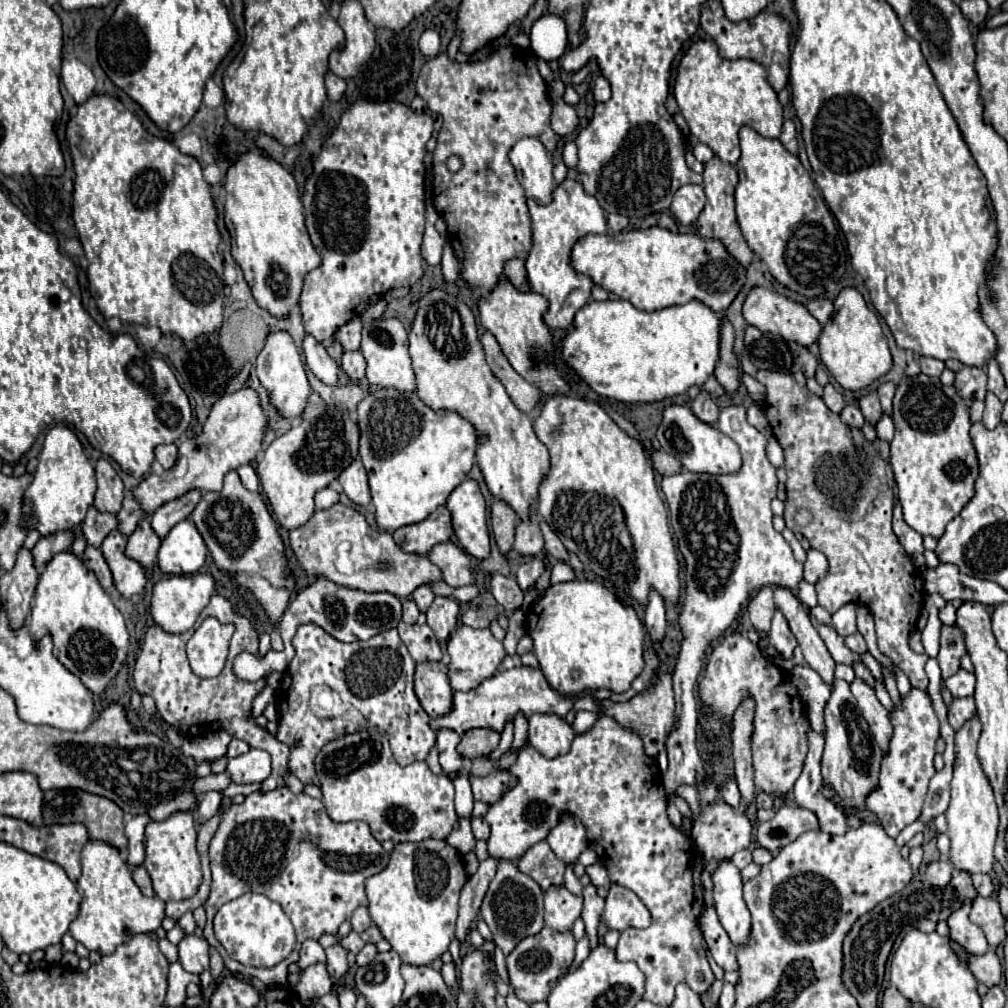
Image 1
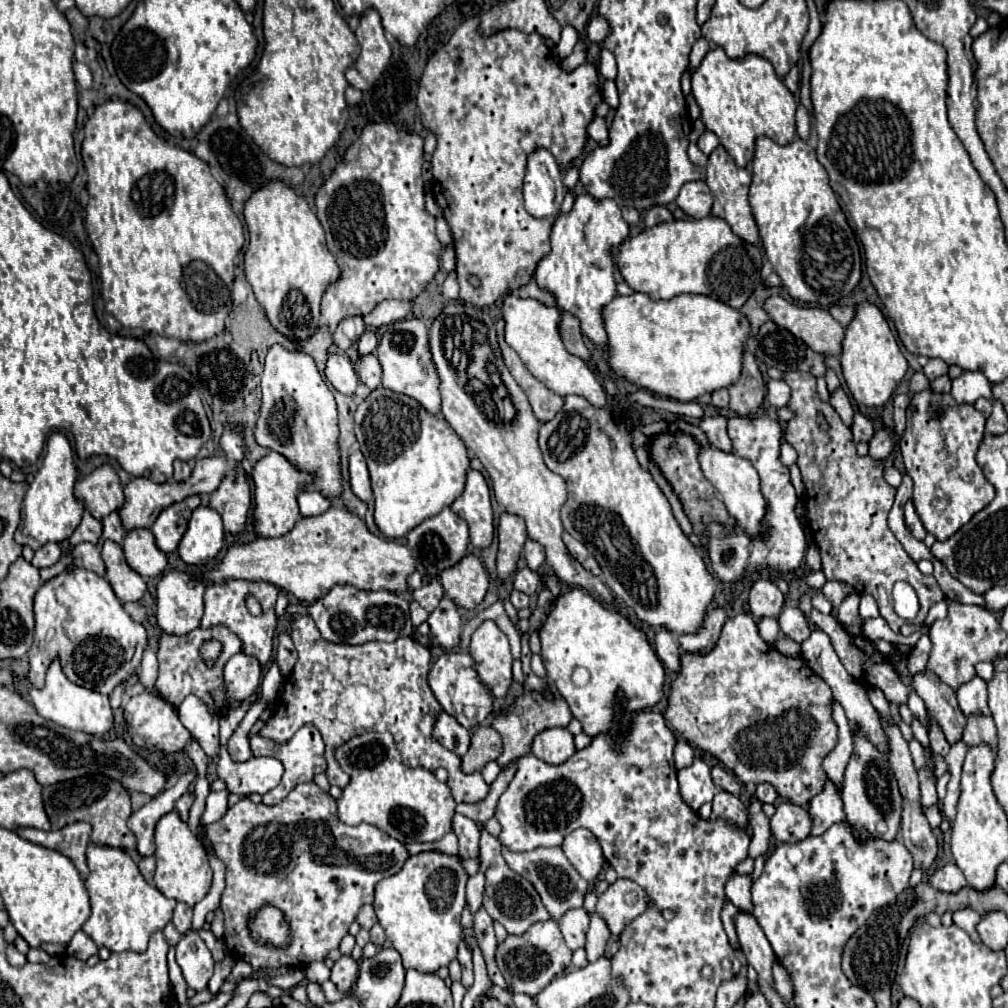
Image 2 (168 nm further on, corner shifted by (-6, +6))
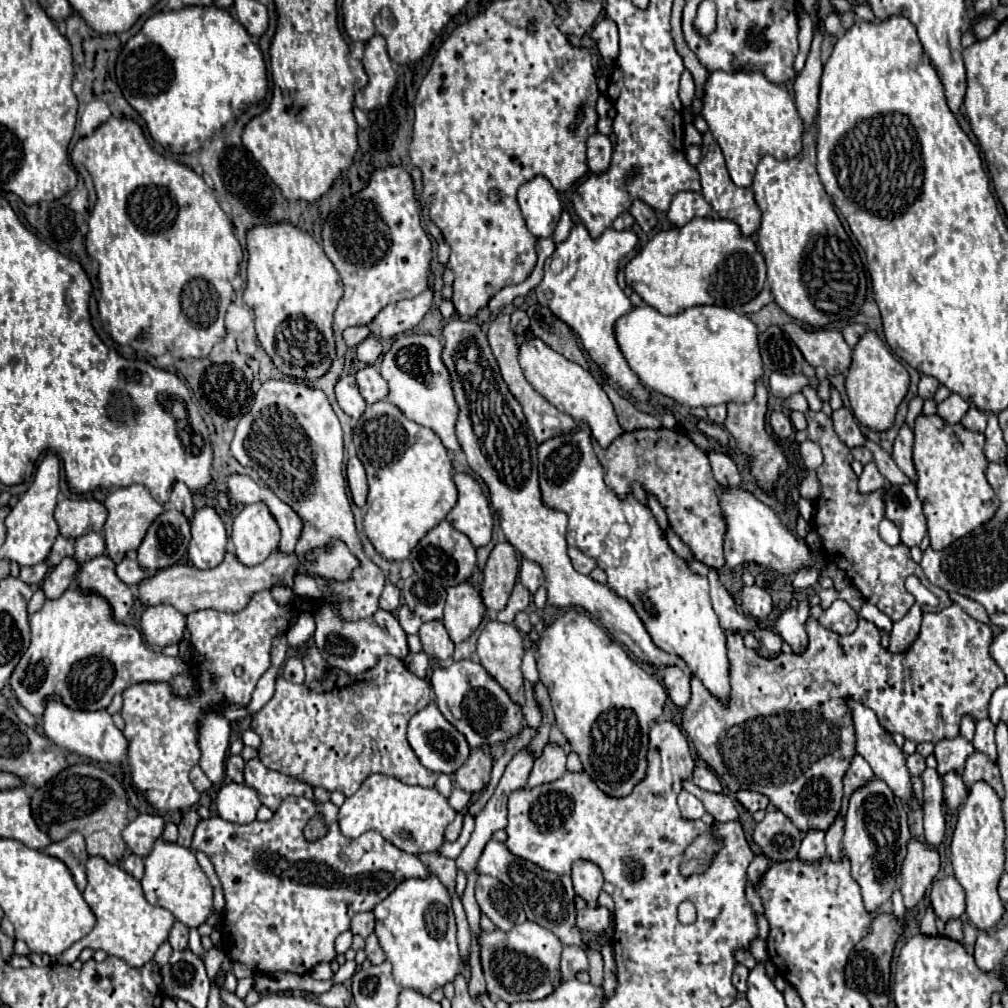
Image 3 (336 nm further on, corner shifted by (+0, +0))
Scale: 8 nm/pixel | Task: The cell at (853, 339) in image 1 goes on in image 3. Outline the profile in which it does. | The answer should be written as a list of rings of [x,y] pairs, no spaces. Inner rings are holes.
[[[866,332],[854,348],[852,366],[846,376],[846,392],[850,398],[854,418],[874,432],[890,430],[894,426],[896,410],[908,392],[908,386],[910,376],[906,368],[896,360],[896,356],[874,332]]]

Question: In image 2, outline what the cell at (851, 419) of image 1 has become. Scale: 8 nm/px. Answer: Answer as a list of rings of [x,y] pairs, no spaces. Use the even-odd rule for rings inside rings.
[[[854,412],[854,422],[852,422],[852,434],[854,434],[854,440],[860,442],[870,442],[872,434],[874,434],[874,426],[872,426],[872,420],[866,418],[864,414],[860,412]]]

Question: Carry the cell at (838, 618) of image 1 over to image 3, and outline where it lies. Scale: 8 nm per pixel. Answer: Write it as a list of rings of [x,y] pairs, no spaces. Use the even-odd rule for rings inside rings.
[[[838,598],[830,608],[822,612],[820,624],[836,634],[852,634],[858,624],[858,614],[850,608],[848,602]]]

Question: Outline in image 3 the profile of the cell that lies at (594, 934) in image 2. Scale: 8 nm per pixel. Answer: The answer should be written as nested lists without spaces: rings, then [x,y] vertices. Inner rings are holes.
[[[586,950],[588,952],[588,960],[590,960],[590,970],[588,970],[588,974],[590,974],[590,978],[592,978],[592,982],[594,984],[600,984],[602,986],[602,982],[604,982],[604,972],[602,972],[602,956],[600,956],[600,952],[594,952],[594,950]]]

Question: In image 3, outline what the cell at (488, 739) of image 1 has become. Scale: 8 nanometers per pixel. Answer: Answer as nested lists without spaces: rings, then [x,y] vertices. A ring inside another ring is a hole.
[[[478,748],[472,750],[466,764],[454,774],[454,782],[464,792],[480,794],[490,782],[490,772],[492,772],[492,758]]]

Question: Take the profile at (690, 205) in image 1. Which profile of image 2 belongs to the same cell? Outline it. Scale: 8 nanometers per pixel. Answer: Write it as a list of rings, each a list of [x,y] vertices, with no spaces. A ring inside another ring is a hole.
[[[702,180],[686,182],[680,188],[676,204],[692,218],[706,218],[712,208],[712,196],[710,196],[706,182],[702,182]]]

